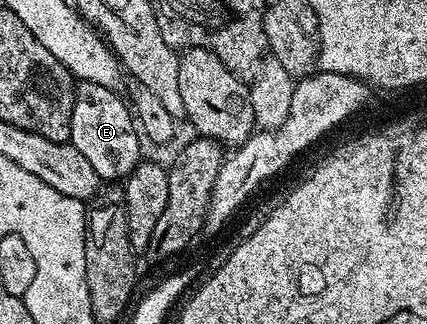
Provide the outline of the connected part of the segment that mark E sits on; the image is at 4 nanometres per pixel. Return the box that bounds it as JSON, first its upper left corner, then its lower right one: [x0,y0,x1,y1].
[69,81,141,180]

